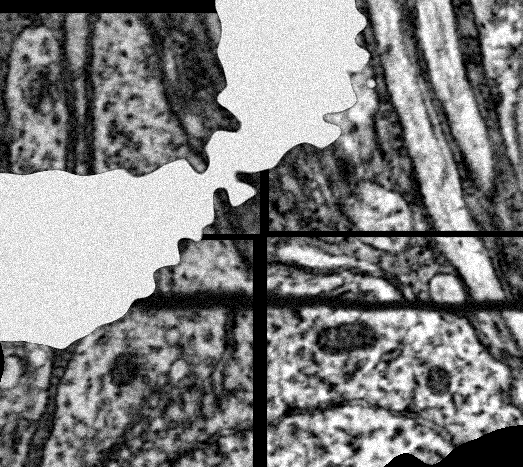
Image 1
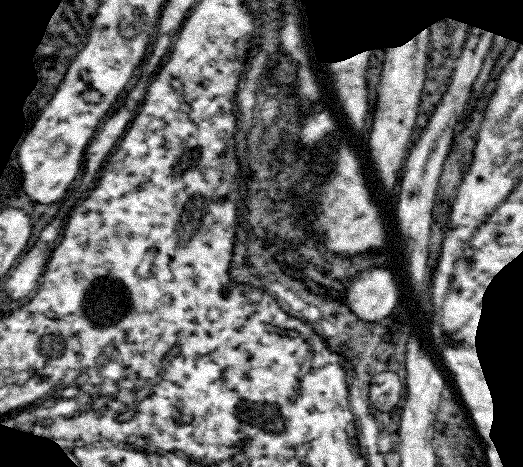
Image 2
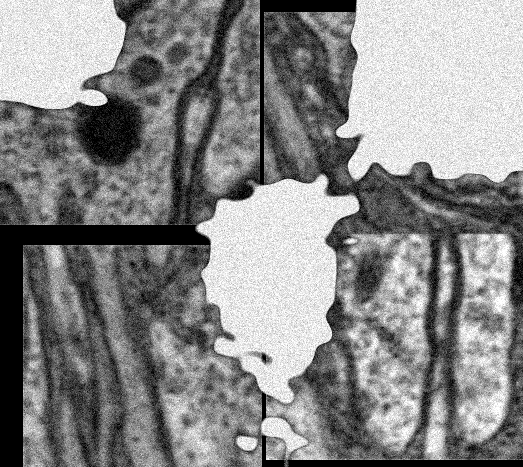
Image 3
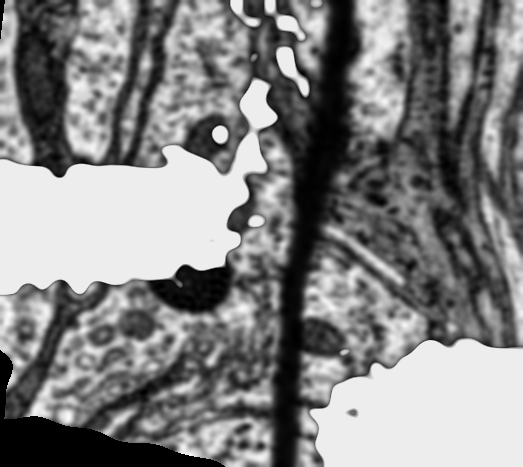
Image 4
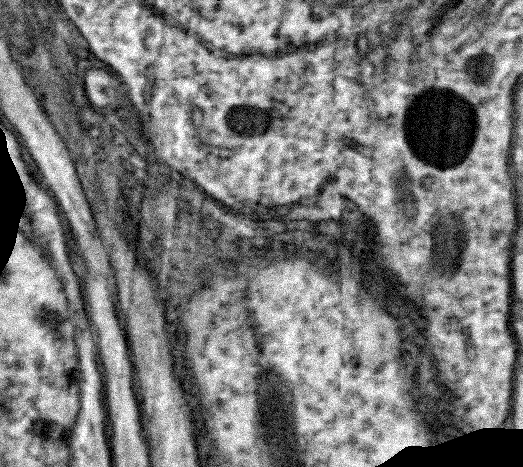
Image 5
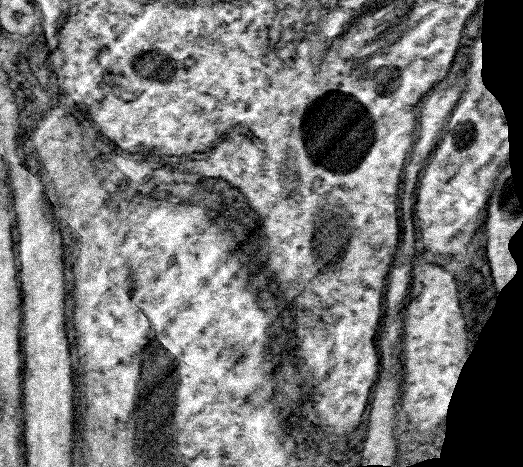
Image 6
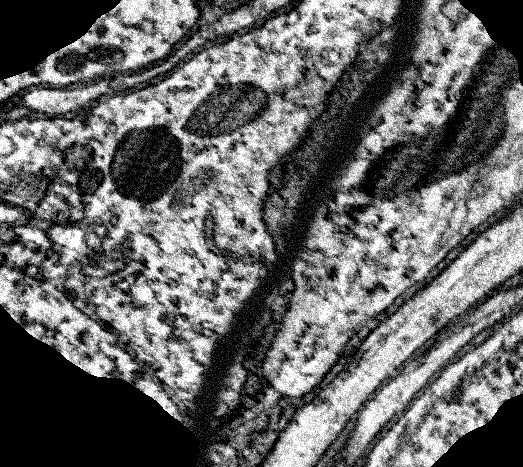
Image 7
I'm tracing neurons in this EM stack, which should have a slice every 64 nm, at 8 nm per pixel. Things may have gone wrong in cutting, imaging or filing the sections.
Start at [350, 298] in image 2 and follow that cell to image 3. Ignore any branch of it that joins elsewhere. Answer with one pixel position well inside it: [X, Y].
[159, 250]

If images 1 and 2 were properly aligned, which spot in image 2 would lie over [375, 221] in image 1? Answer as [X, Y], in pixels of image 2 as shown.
[360, 294]

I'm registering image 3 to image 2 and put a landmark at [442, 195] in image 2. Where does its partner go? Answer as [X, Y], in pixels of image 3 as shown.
[65, 392]

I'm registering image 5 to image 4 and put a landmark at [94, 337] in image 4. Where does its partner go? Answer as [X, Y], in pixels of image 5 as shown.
[511, 47]

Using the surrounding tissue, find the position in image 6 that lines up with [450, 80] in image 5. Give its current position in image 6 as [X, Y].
[355, 88]

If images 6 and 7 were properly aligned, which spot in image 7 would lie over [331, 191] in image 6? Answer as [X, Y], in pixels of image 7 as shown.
[198, 131]

